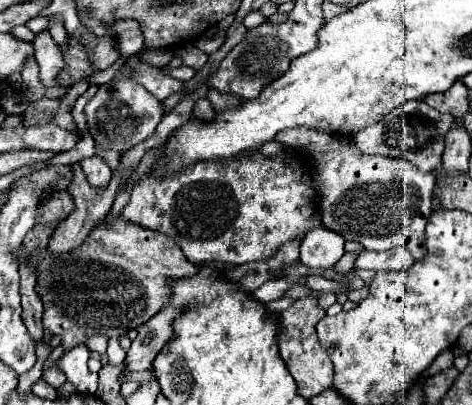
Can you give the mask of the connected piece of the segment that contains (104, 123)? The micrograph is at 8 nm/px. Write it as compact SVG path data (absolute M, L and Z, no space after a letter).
M132 79L128 81L110 81L98 87L96 95L88 101L86 105L86 119L88 119L88 127L90 133L94 135L96 143L102 149L114 149L114 151L128 151L134 145L138 145L140 141L148 139L156 125L160 123L164 111L162 111L162 103L148 93L142 85L132 83Z

